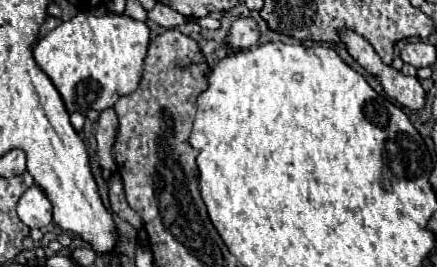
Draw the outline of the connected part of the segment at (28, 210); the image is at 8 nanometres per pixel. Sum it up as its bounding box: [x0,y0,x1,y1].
[16,185,52,229]

